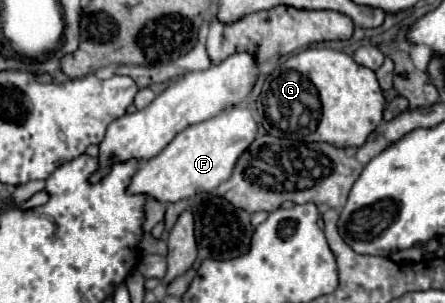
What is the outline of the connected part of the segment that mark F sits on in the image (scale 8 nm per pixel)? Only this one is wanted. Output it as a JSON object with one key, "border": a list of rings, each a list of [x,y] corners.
{"border":[[[233,107],[203,123],[195,123],[181,131],[155,159],[139,165],[127,193],[149,195],[159,203],[177,203],[181,199],[193,199],[197,193],[211,193],[229,179],[237,157],[251,145],[255,133],[257,125],[247,107]]]}

